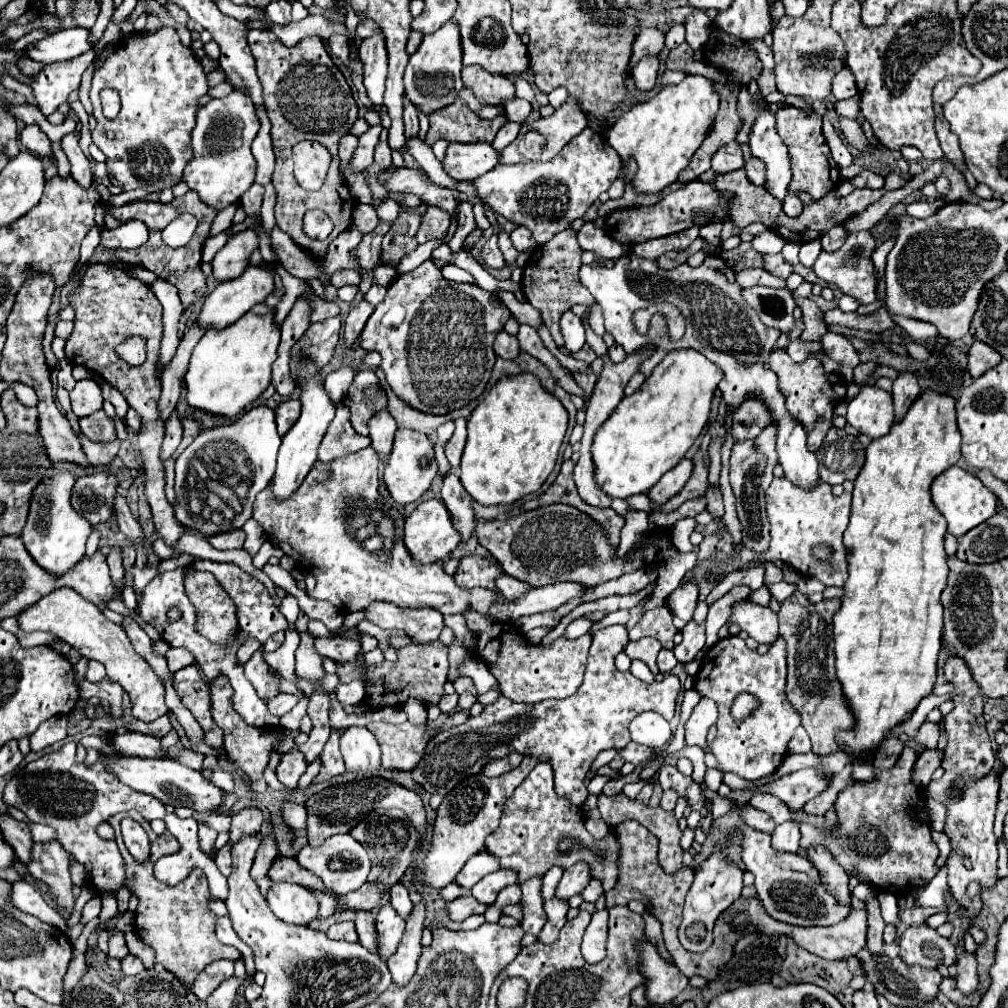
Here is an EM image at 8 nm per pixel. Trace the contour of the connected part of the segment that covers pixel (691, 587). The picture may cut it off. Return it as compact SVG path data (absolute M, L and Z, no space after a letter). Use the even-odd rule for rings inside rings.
M687 581L671 593L671 609L679 619L691 621L693 611L697 607L697 597L699 597L699 587L693 581Z

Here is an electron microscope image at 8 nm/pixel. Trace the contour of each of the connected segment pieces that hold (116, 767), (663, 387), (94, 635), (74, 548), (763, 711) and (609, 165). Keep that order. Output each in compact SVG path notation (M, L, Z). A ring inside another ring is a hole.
M103 731L101 739L105 743L109 743L111 749L113 749L113 755L99 753L103 757L103 761L105 761L107 771L117 775L117 779L121 783L129 785L131 789L141 791L141 793L149 793L149 795L157 797L159 801L169 803L173 807L191 807L195 811L205 811L205 809L213 811L213 809L217 809L223 803L223 791L217 785L213 785L211 781L205 781L201 777L201 771L183 767L183 765L179 765L177 761L171 761L171 759L143 759L143 757L123 755L123 753L119 753L115 749L113 733L109 733L109 731Z
M675 349L653 369L645 383L617 405L615 413L595 435L591 453L597 483L609 497L647 493L673 469L701 435L709 421L713 393L723 371L695 349Z
M61 587L61 589L45 595L35 605L21 611L17 621L19 621L19 629L25 633L51 631L57 637L61 637L61 641L79 649L81 655L101 661L107 669L107 677L111 681L117 681L129 693L131 703L133 703L133 715L139 721L149 723L167 713L165 685L155 675L153 667L133 649L133 645L131 645L129 637L125 635L125 631L121 629L121 625L105 619L91 601L83 599L71 587Z
M53 467L47 477L43 477L37 487L33 489L29 501L29 517L23 527L21 539L29 551L29 555L47 571L55 575L67 573L83 555L85 555L85 541L91 535L91 523L81 515L75 513L71 507L71 491L77 481L77 475L63 467Z
M741 637L721 639L715 647L709 649L709 653L707 653L703 665L701 665L701 671L697 673L695 689L701 695L711 697L719 705L717 739L713 741L713 745L709 745L709 749L719 759L719 769L721 771L731 771L731 773L735 773L735 775L739 775L739 777L743 777L747 781L757 781L761 777L773 775L777 771L777 767L783 763L783 757L785 757L785 751L787 751L787 741L801 723L799 713L795 713L795 709L789 705L789 701L785 697L785 677L787 677L787 643L785 643L783 637L779 637L765 655L759 655L757 651L749 649ZM743 691L753 693L761 701L761 707L747 721L735 723L731 719L731 715L729 715L729 707L733 705L733 699Z
M591 127L573 137L561 153L547 163L523 163L523 165L497 165L491 173L477 177L473 189L483 203L495 213L511 219L517 225L527 227L539 245L547 243L555 233L563 231L573 219L593 205L603 191L619 177L623 161L619 153Z

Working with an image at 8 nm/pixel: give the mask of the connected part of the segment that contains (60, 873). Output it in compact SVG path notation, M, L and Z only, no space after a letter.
M45 841L45 843L33 843L31 849L31 861L27 863L27 869L33 877L43 879L53 895L57 905L73 911L75 897L71 893L71 875L69 875L69 853L59 845L59 841Z

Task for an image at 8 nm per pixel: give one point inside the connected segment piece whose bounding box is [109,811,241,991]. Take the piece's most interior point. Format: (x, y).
(174, 921)

